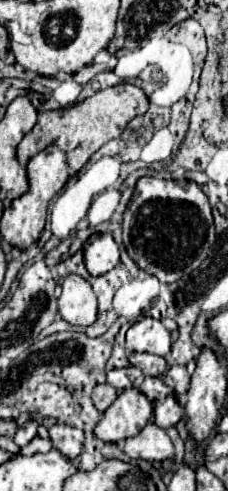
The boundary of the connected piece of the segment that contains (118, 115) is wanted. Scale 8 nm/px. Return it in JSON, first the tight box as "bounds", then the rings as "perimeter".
{"bounds":[18,83,148,173],"perimeter":[[[120,83],[114,87],[108,87],[104,91],[94,93],[92,97],[84,99],[82,103],[76,103],[62,111],[46,111],[38,117],[38,127],[34,127],[30,133],[24,135],[24,139],[18,145],[18,161],[20,165],[26,165],[36,153],[44,151],[48,145],[58,145],[68,155],[70,173],[78,173],[86,161],[110,139],[120,137],[120,133],[126,129],[126,125],[148,111],[148,97],[146,93],[132,83]]]}

